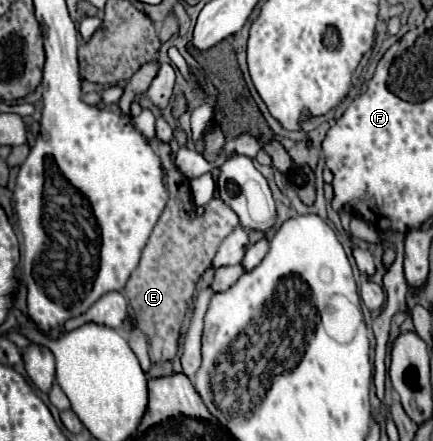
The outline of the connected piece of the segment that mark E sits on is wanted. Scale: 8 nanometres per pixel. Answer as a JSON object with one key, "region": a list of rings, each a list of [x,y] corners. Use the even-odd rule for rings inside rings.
{"region":[[[167,164],[165,168],[169,200],[143,248],[141,262],[125,288],[129,300],[133,300],[135,324],[149,336],[149,340],[159,336],[161,360],[171,360],[177,354],[181,322],[195,294],[195,282],[209,268],[219,244],[239,224],[239,218],[221,198],[213,198],[209,206],[205,206],[203,216],[187,216],[187,200],[183,196],[179,198],[179,194],[183,194],[179,188],[189,188],[189,180],[175,164]]]}

